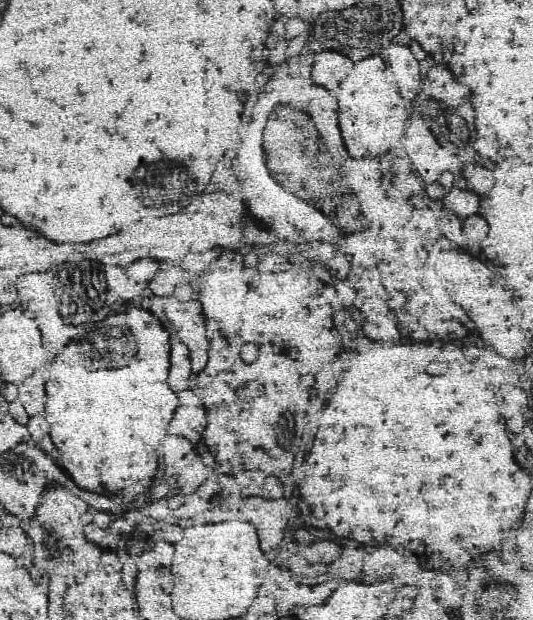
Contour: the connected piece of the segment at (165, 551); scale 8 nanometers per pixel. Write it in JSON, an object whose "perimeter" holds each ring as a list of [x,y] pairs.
{"perimeter":[[[159,536],[153,542],[153,554],[155,554],[159,564],[171,566],[171,562],[173,562],[173,544],[167,542],[167,540],[161,540],[161,536]]]}

